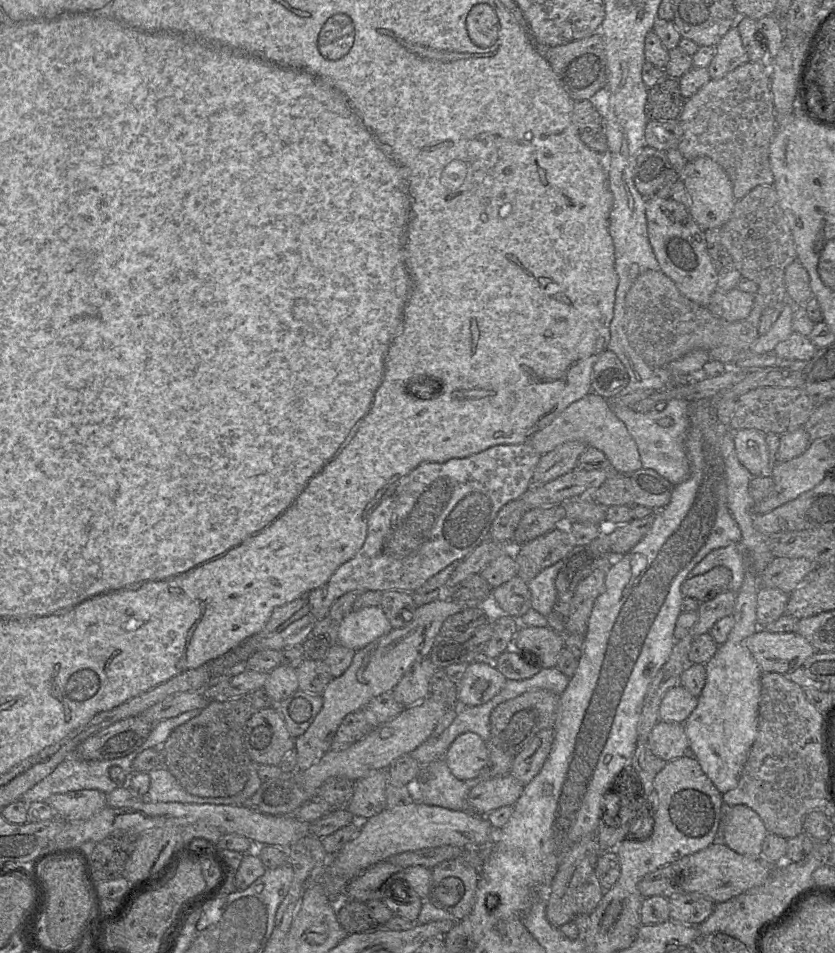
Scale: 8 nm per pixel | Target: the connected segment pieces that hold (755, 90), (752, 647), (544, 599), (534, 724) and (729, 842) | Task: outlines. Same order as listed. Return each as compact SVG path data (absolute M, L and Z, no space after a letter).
M769 61L747 62L721 79L710 79L696 94L685 101L678 119L683 136L677 147L689 162L698 157L708 157L718 163L729 176L736 200L744 198L759 185L773 186L774 175L770 165L770 145L777 131Z
M764 628L746 639L746 646L763 673L787 674L817 652L796 632L774 633Z
M562 561L543 569L527 583L531 595L531 608L547 616L555 603L555 579L562 567Z
M543 689L525 692L522 695L499 704L490 715L490 740L511 757L519 754L542 730L555 724L559 706L557 694Z
M744 805L727 807L724 844L740 855L762 857L762 844L768 831L760 816Z

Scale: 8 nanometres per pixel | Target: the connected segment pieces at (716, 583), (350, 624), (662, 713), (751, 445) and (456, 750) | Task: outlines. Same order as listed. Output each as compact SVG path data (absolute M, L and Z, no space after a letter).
M716 566L704 574L689 576L681 586L684 597L706 602L729 590L731 571L725 566Z
M380 606L350 611L338 623L338 642L355 651L391 631L388 618Z
M677 684L664 694L659 705L659 719L666 723L684 724L697 704L698 697Z
M754 429L734 431L735 452L739 462L752 476L769 473L772 466L765 434Z
M472 732L459 735L444 756L444 761L451 773L466 783L476 781L487 760L486 742Z

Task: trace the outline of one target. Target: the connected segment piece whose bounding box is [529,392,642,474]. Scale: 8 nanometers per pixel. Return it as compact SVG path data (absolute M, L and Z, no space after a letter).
M594 392L570 404L547 426L529 438L529 443L541 456L570 441L580 441L587 447L602 451L608 459L610 469L614 472L631 474L642 468L637 444L625 424L614 414L609 401Z

